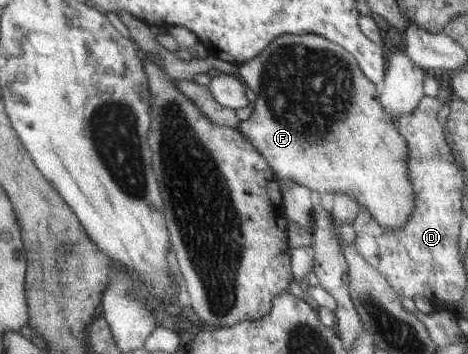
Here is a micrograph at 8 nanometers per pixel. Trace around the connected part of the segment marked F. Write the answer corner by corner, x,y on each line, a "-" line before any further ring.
316,33
302,34
286,34
277,37
271,41
271,44
255,56
255,59
238,64
239,75
243,82
256,93
255,105
252,106
253,114
248,119
240,120
237,129
249,138
251,144
255,145
255,149
262,153
271,168
274,169
275,177
291,178
295,183
310,189
316,196
322,193
339,193
353,196
361,207
367,208
367,212
371,212
379,226
384,229
393,230
409,220
411,212
415,210
414,186
411,185
411,179
407,177
407,158
409,158
409,147
407,141
402,136
401,131
395,129
395,123
391,121
391,117
385,113
382,103
377,101
377,87
375,83
371,83
370,78
363,73
362,68
357,64
354,54
349,53
343,46
337,45
335,42
329,41
326,37

